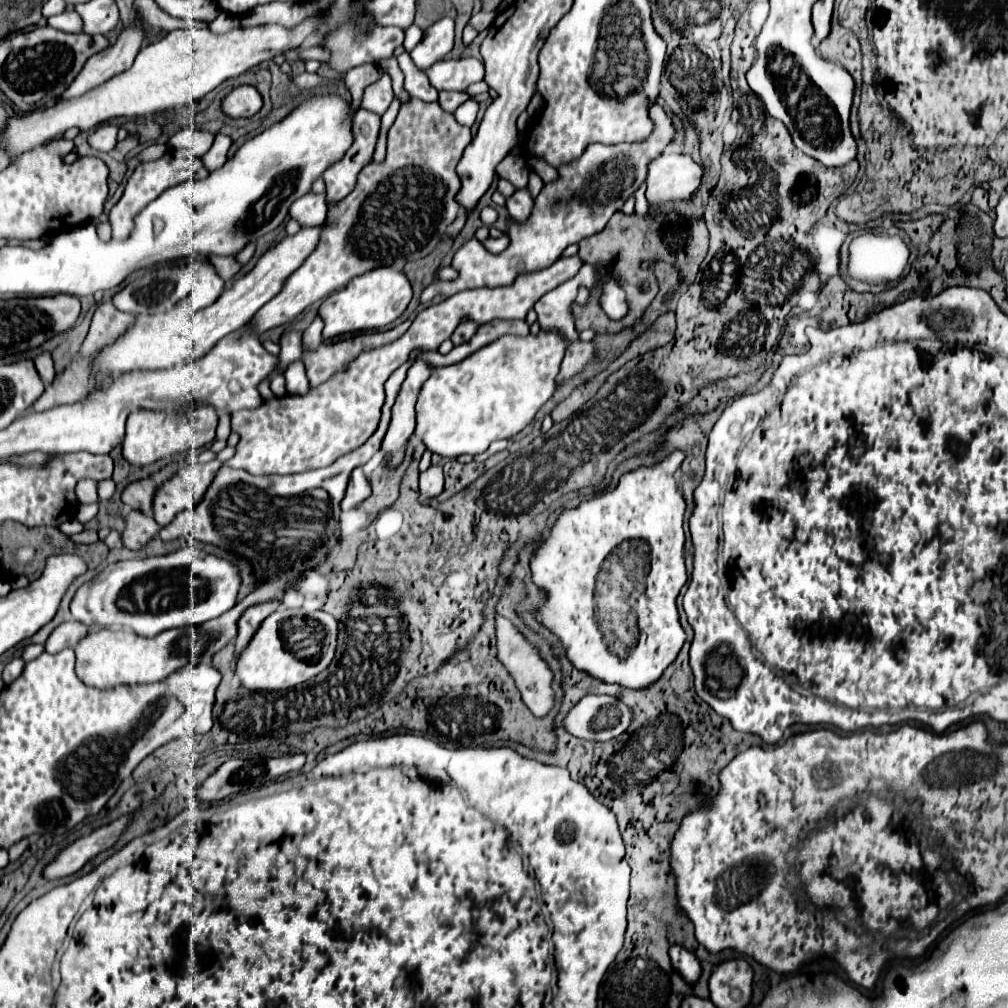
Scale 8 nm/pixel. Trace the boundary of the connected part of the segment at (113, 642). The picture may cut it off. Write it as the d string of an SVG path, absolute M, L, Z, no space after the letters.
M220 615L208 623L202 623L200 627L168 629L152 639L124 631L114 633L108 629L88 633L74 649L76 675L82 679L84 685L104 691L118 685L158 683L188 663L204 661L204 655L210 651L210 645L214 643L214 633L216 633L216 653L224 649L238 635L238 619L240 617Z

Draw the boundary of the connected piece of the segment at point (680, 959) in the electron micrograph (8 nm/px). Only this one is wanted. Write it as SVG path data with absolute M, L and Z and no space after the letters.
M674 945L670 949L670 959L672 959L672 967L682 975L682 979L688 983L688 985L694 985L698 983L700 975L702 975L702 967L698 963L698 959L686 951L684 947L680 945Z

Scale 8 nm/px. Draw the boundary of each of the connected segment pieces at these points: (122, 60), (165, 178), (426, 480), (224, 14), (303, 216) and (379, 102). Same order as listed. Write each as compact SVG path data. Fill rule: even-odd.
M136 25L132 29L124 29L122 35L118 37L116 45L110 45L108 49L90 57L88 63L84 65L84 69L74 79L74 83L62 93L62 99L68 101L74 97L80 97L80 95L88 93L88 89L94 89L102 83L106 83L108 79L112 79L114 75L132 67L134 57L140 51L142 41L144 41L144 35L140 35L140 33L144 33L144 29L140 29L140 25Z
M168 149L168 153L164 157L160 157L156 161L140 163L140 167L128 179L128 183L124 187L124 195L120 197L120 201L110 211L112 235L118 237L118 239L126 237L132 231L132 219L134 219L134 215L138 215L150 201L154 201L168 187L174 187L174 185L184 183L188 179L204 179L208 173L210 171L202 165L202 161L196 159L190 151L184 151L184 149Z
M432 465L428 471L420 473L420 493L422 497L430 499L430 497L438 497L444 489L444 475L442 475L442 467Z
M220 11L220 15L208 25L210 31L216 31L216 33L228 33L236 27L240 27L240 23L236 23L238 15L228 15L228 11Z
M308 193L292 203L290 217L300 223L300 227L318 227L326 219L326 195Z
M384 77L384 79L378 79L376 83L372 83L364 89L364 97L362 97L360 105L368 111L374 111L374 113L382 115L390 107L392 99L394 99L392 79Z

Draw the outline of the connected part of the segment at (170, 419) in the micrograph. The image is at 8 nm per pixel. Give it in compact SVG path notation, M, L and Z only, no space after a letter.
M198 407L184 415L172 415L172 413L154 413L154 411L136 411L130 415L126 423L126 439L122 443L122 457L132 467L146 467L150 463L156 463L160 459L168 459L174 455L180 455L184 451L202 449L204 445L212 443L216 439L216 427L218 427L218 415L212 411L212 407Z

